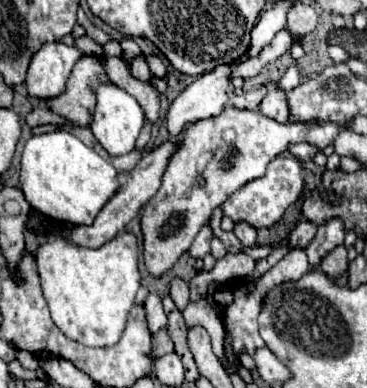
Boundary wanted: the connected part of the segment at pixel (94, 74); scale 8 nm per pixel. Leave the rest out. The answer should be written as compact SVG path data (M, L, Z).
M80 56L70 72L70 80L66 82L66 92L56 96L54 100L46 100L48 108L72 124L88 126L92 122L96 94L94 84L100 78L108 78L100 58L96 56Z

